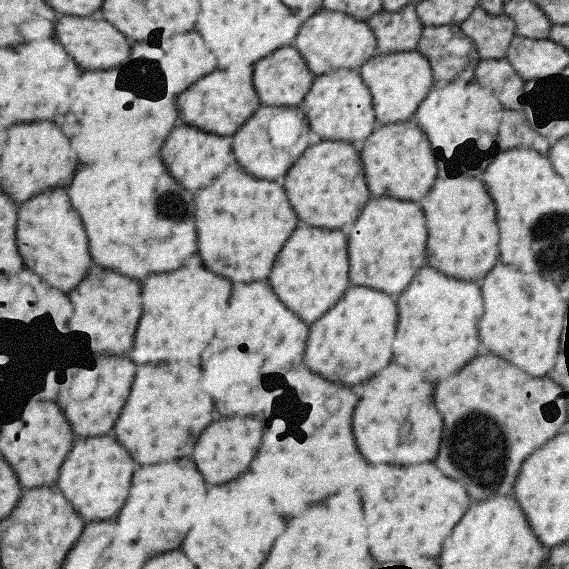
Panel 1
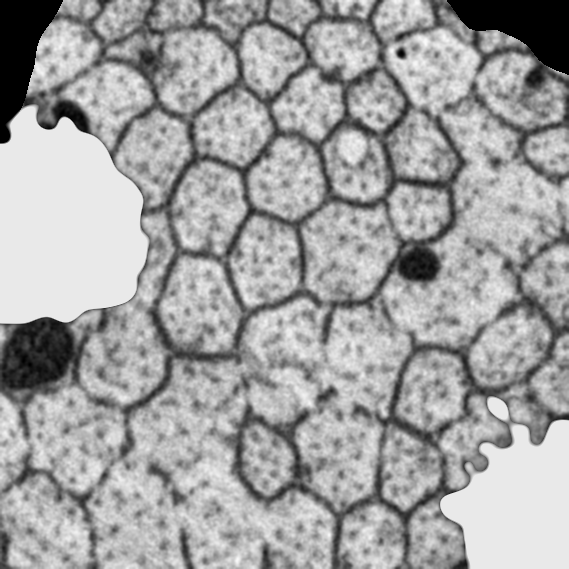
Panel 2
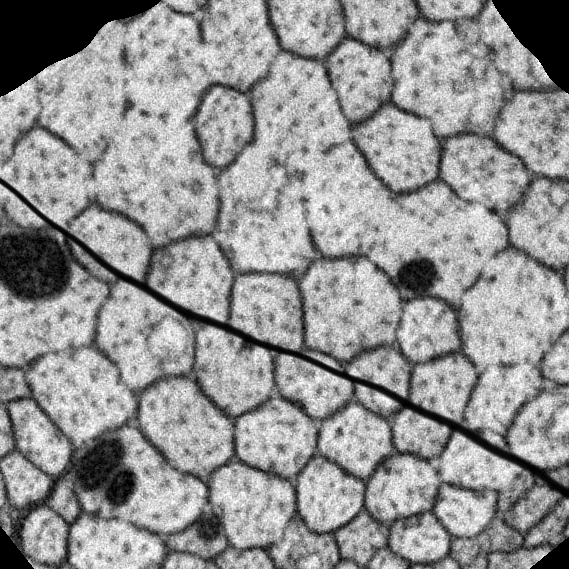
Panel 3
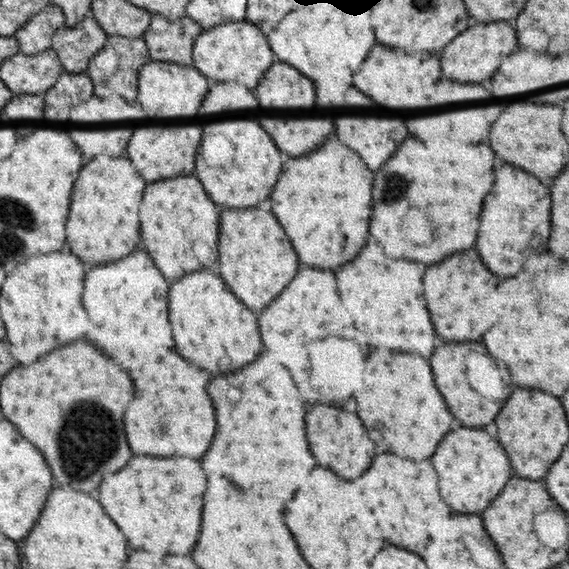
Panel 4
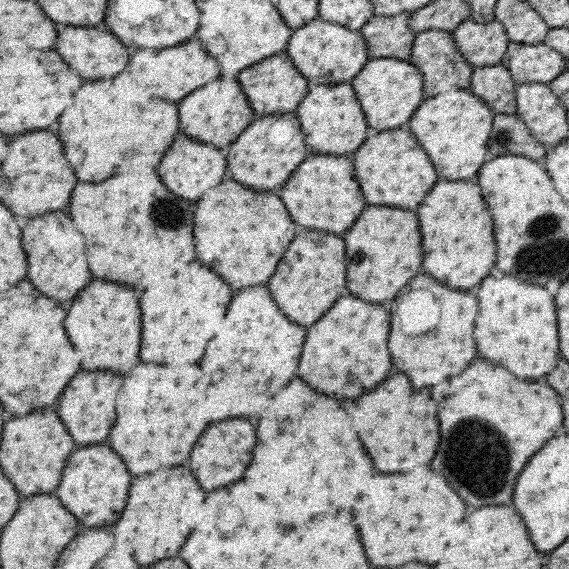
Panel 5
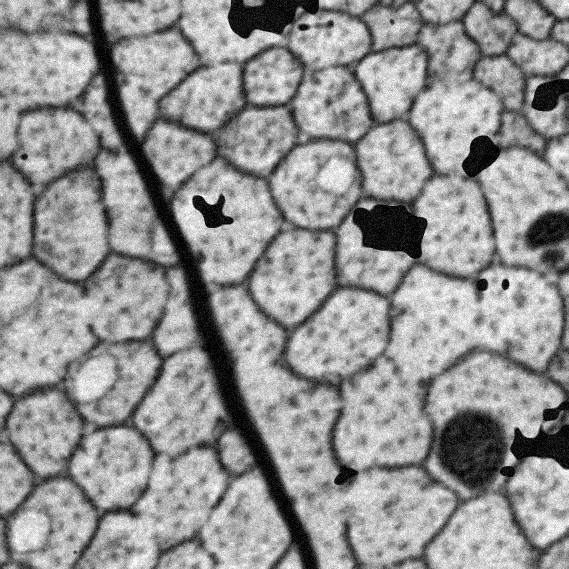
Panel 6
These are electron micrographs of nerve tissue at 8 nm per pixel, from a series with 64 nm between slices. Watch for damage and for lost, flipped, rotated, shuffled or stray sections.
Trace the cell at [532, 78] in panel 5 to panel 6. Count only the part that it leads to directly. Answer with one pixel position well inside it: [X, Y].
[546, 56]

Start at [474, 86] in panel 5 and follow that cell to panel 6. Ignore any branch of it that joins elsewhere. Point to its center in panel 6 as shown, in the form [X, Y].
[499, 72]

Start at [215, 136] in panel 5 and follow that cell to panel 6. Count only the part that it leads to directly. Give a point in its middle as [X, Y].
[213, 96]

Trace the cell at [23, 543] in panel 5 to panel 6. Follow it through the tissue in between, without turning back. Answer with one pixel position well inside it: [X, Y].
[75, 519]

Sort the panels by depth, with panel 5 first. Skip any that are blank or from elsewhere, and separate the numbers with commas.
5, 3, 2, 1, 4, 6

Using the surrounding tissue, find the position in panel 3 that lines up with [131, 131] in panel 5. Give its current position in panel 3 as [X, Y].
[496, 317]

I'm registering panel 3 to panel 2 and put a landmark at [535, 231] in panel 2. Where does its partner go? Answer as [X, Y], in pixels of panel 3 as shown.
[537, 286]

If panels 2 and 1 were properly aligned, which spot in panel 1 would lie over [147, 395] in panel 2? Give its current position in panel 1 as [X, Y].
[361, 443]

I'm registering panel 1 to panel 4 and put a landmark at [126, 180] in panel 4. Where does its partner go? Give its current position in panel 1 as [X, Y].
[440, 197]

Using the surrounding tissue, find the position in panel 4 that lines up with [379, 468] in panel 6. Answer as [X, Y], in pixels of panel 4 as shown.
[171, 455]

